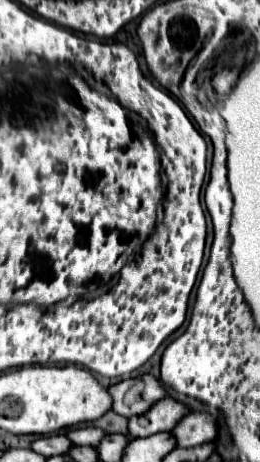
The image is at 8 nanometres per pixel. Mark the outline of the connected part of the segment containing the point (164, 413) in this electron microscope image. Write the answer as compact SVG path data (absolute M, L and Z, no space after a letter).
M165 397L153 403L143 415L129 417L127 433L131 437L149 437L161 431L169 431L169 427L173 427L173 423L177 423L177 419L181 419L187 413L189 411L181 403Z

